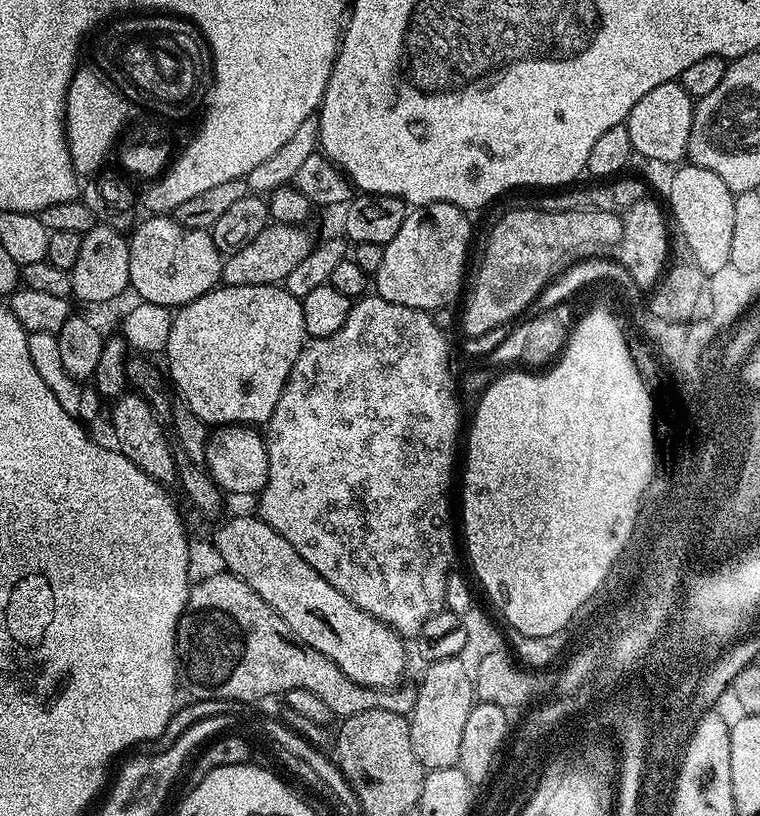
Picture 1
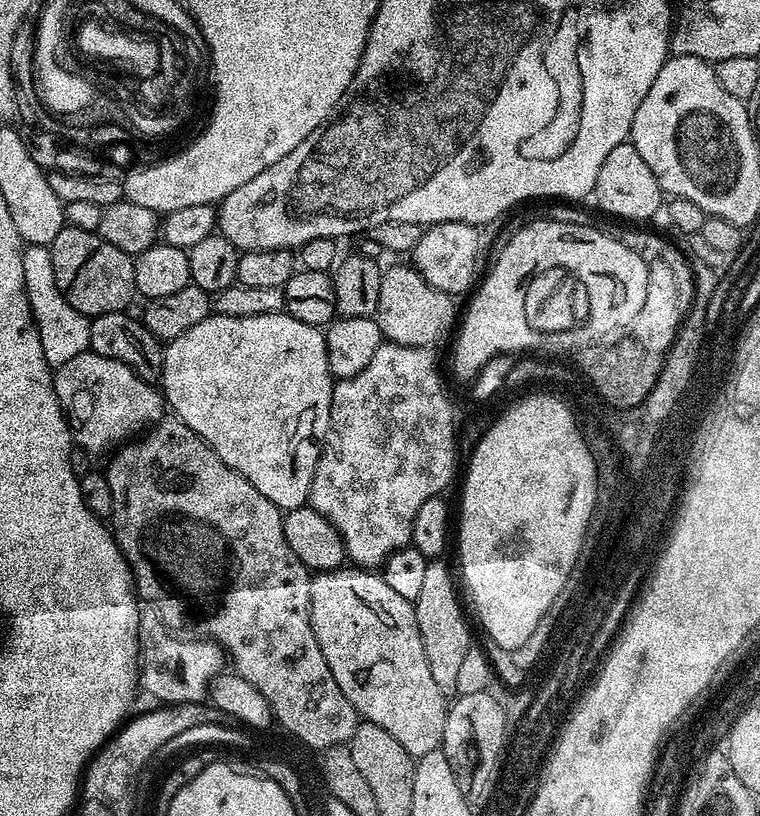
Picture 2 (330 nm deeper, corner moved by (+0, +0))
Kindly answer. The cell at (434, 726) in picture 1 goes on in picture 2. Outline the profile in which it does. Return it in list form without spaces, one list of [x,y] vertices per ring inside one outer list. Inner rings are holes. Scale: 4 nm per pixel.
[[[440,558],[429,559],[422,591],[418,594],[414,607],[418,630],[422,634],[422,650],[426,650],[426,662],[430,665],[430,675],[441,691],[448,694],[456,687],[462,658],[466,658],[474,640],[468,633],[468,624],[464,621],[464,612],[460,609],[459,598],[456,597],[456,584],[452,581],[452,572],[444,562]]]

